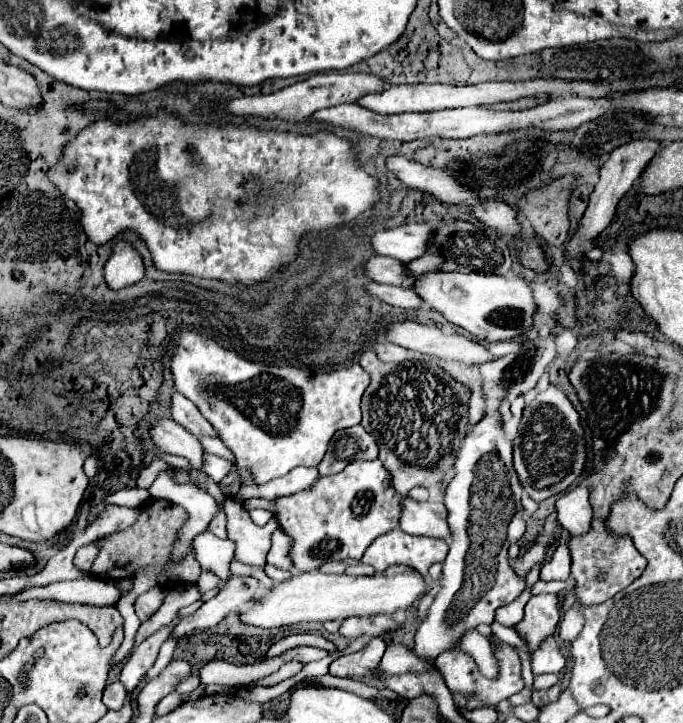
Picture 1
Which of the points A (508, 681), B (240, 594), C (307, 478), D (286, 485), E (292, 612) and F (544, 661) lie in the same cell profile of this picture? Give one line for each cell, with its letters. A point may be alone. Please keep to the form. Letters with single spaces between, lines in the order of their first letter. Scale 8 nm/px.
A
B
C D
E
F

